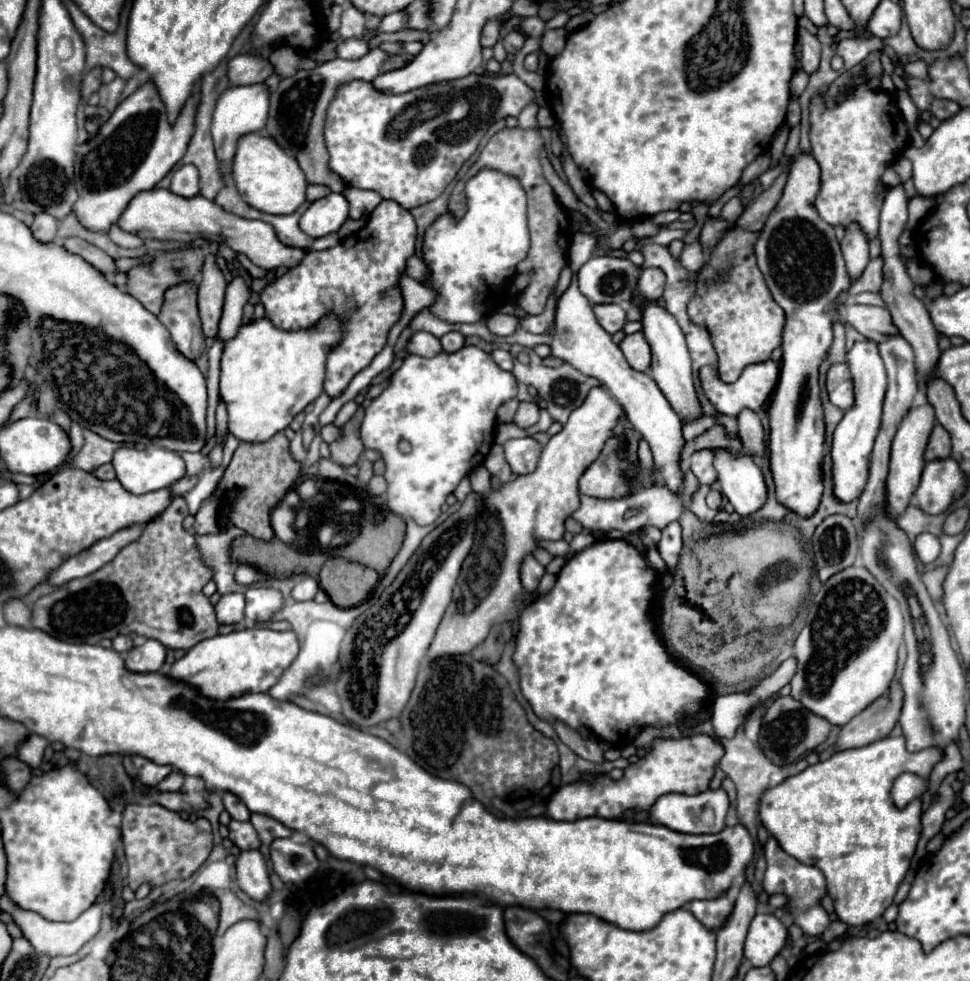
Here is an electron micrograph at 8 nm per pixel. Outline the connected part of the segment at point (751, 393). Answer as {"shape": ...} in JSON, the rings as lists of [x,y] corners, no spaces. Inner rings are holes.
{"shape":[[[772,359],[752,363],[752,377],[740,377],[734,383],[722,383],[710,367],[700,369],[700,381],[706,397],[718,409],[718,413],[736,417],[742,409],[762,411],[764,401],[776,387],[778,363]]]}

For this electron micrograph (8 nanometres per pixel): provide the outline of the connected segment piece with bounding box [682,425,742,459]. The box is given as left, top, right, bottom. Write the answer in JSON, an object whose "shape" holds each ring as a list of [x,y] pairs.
{"shape":[[[714,425],[712,429],[698,435],[694,441],[686,443],[686,447],[682,449],[682,459],[688,459],[698,449],[718,449],[718,447],[736,447],[738,451],[742,451],[742,441],[740,437],[730,439],[722,425]]]}

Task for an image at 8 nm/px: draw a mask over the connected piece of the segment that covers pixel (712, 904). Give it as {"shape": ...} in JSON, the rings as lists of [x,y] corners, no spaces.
{"shape":[[[720,893],[716,899],[704,899],[704,901],[690,901],[686,909],[710,931],[718,931],[724,921],[732,915],[732,901],[726,893]]]}

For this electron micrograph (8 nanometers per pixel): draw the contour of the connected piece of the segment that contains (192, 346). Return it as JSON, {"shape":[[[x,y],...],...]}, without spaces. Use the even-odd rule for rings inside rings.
{"shape":[[[196,281],[170,287],[164,293],[164,303],[158,313],[158,319],[168,327],[178,351],[190,361],[196,361],[206,347],[196,307],[196,293]]]}

